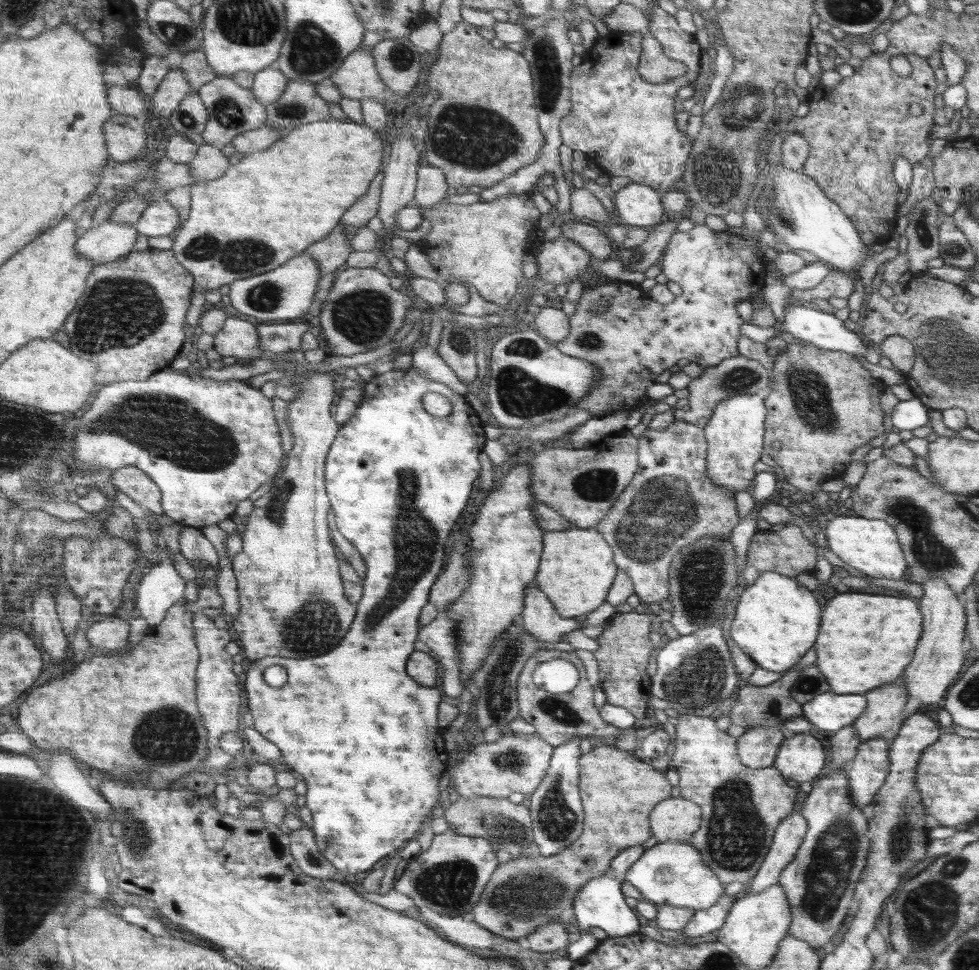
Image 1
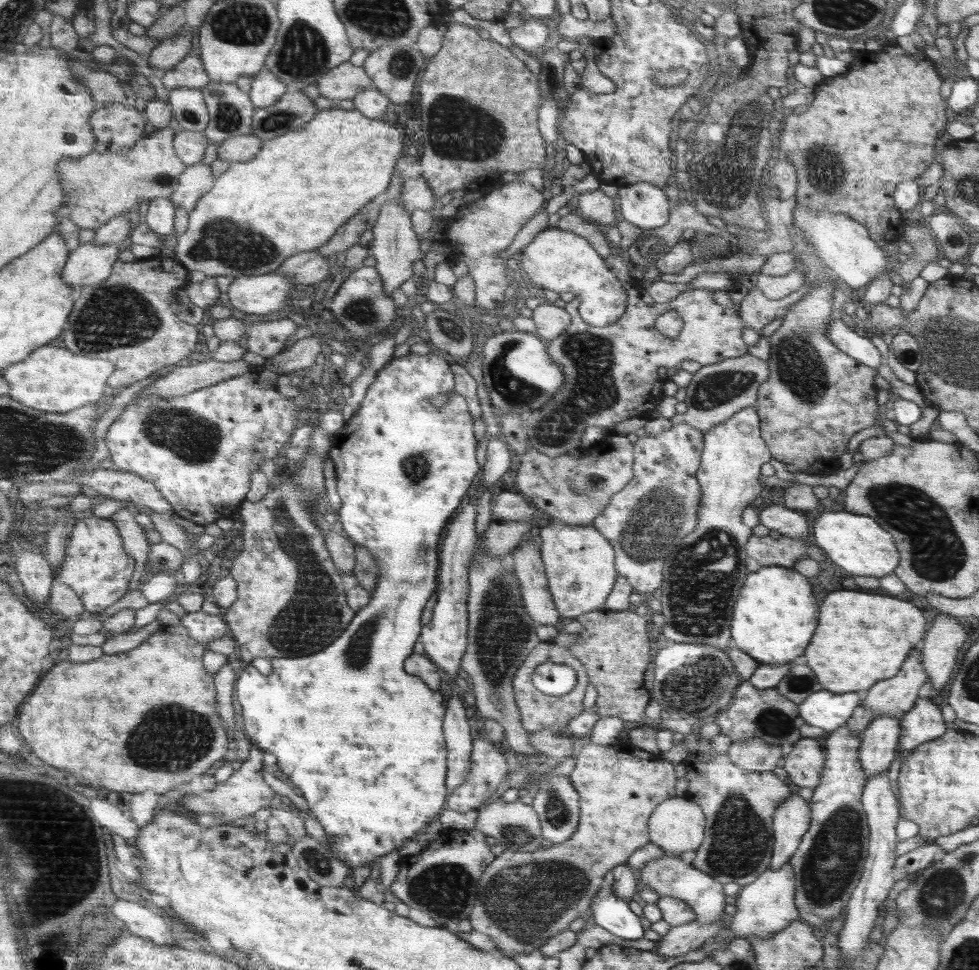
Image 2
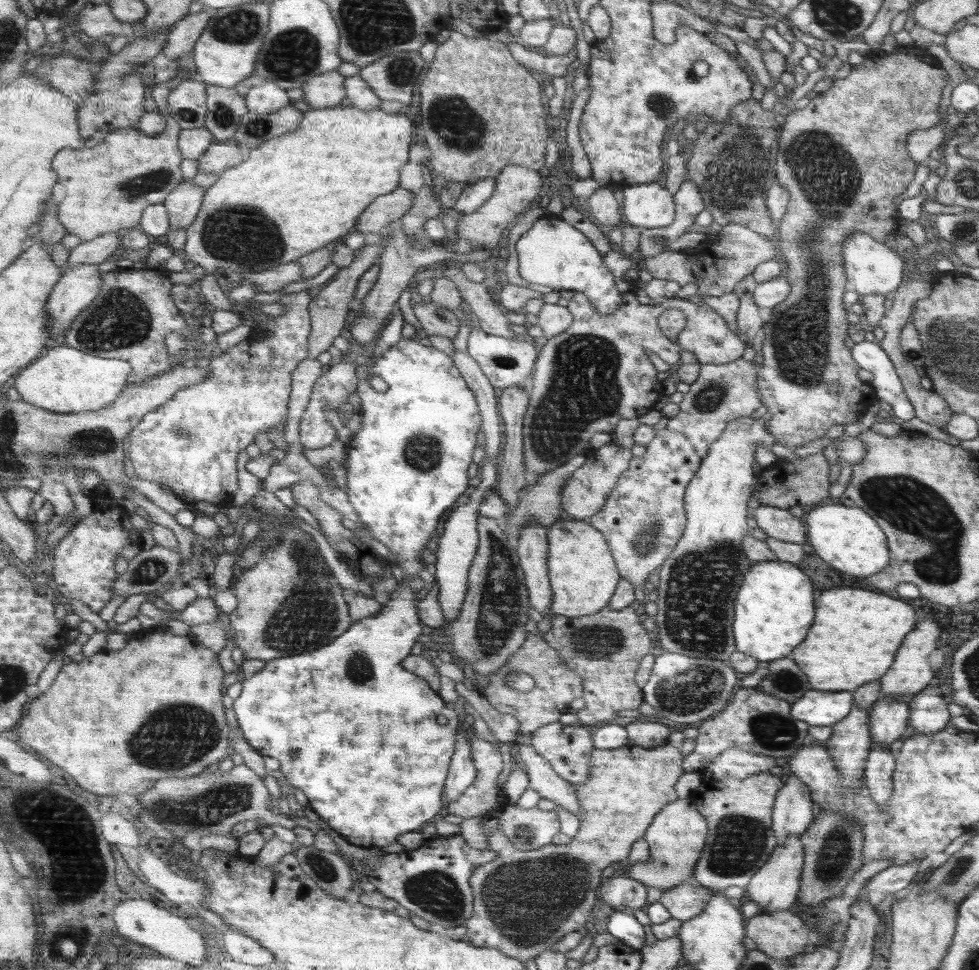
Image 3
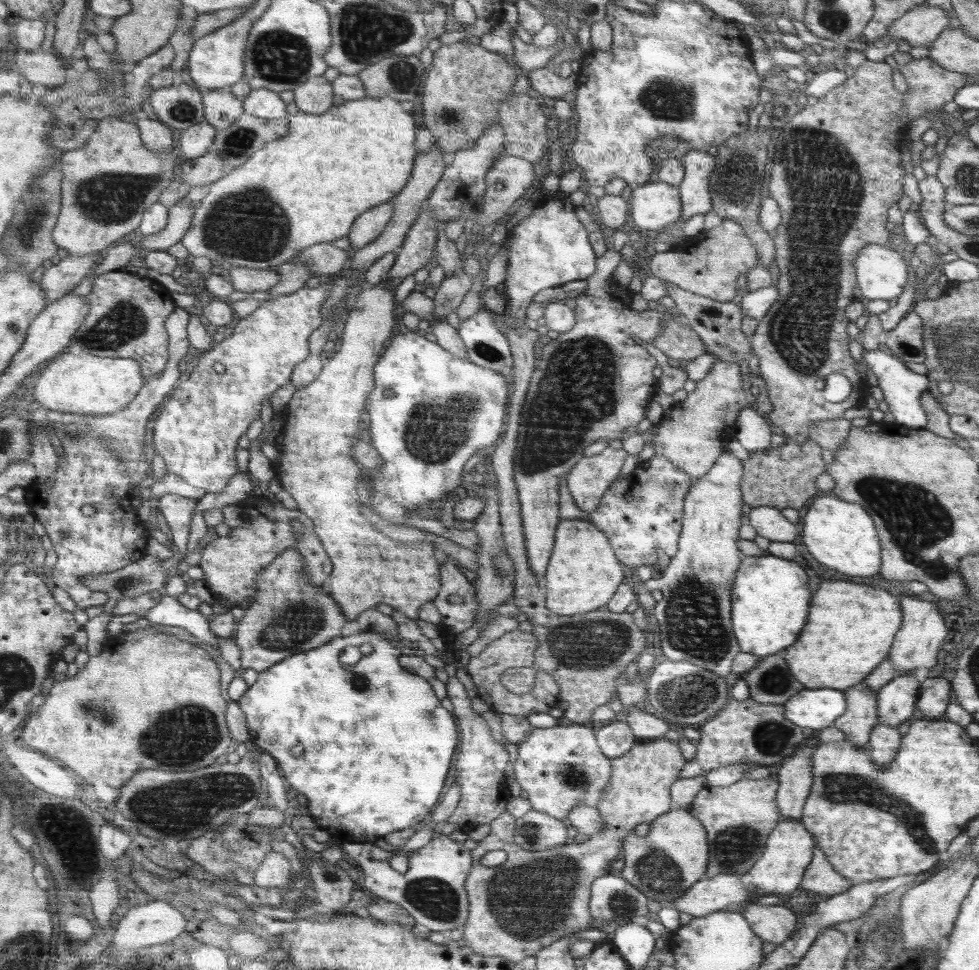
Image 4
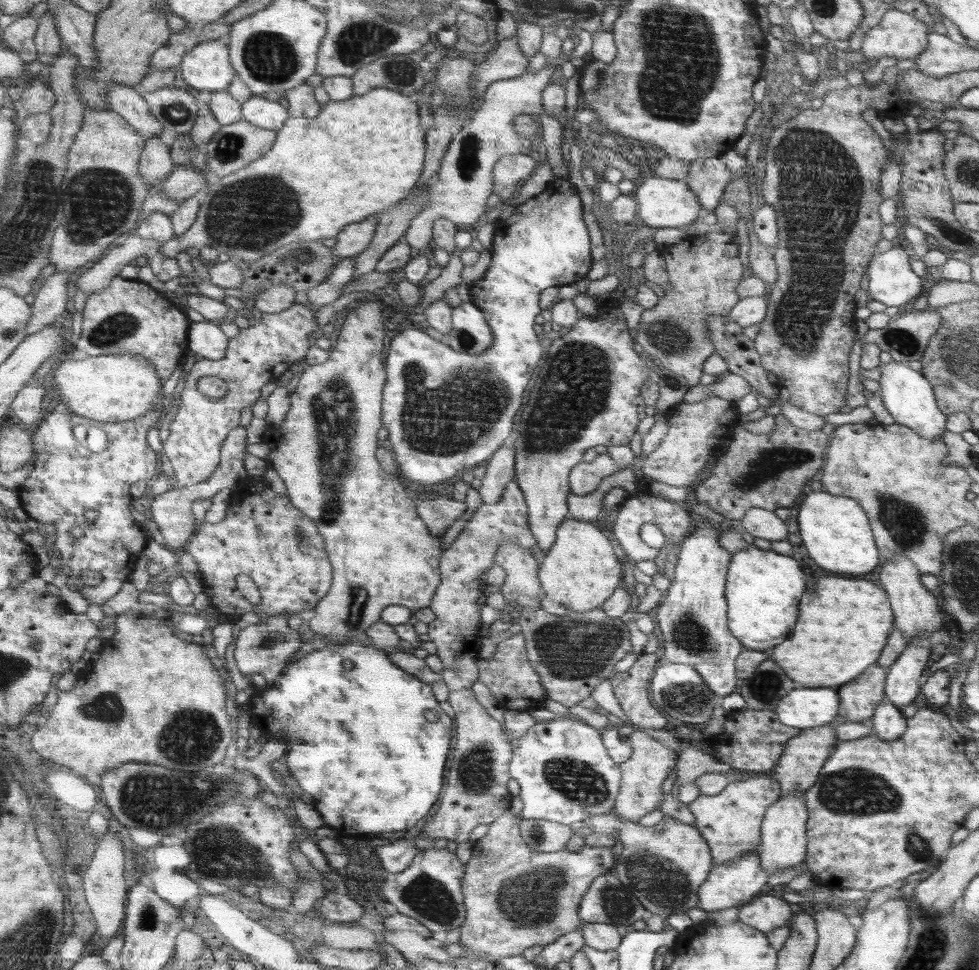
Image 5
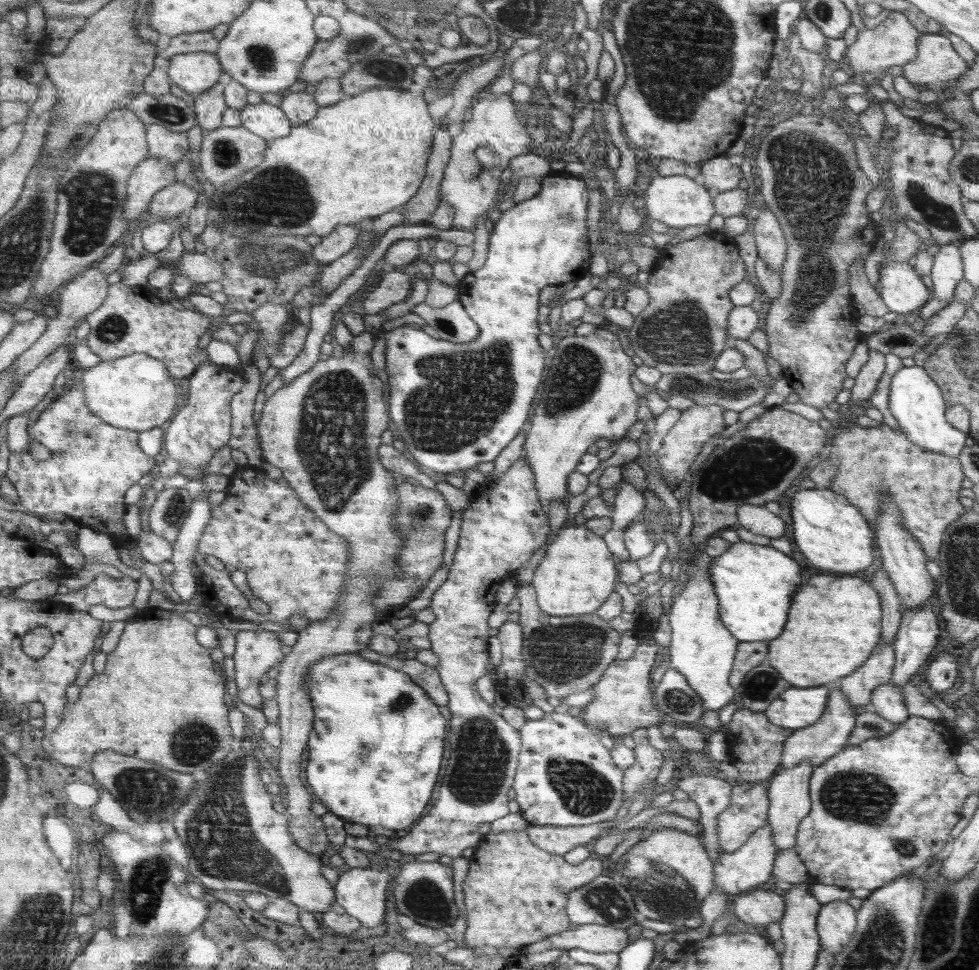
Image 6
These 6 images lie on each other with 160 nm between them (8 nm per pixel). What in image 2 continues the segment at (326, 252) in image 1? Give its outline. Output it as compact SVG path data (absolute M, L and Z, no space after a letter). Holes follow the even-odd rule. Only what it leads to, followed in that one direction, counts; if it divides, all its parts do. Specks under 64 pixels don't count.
M317 249L293 254L275 272L289 274L296 285L313 285L333 276L328 257L319 254Z

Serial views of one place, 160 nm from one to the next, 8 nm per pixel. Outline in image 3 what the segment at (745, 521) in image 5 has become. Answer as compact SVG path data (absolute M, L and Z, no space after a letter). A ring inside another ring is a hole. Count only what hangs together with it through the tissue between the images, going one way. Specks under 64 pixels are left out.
M761 505L753 510L758 528L772 538L804 545L807 537L807 527L804 519L790 513L788 509Z

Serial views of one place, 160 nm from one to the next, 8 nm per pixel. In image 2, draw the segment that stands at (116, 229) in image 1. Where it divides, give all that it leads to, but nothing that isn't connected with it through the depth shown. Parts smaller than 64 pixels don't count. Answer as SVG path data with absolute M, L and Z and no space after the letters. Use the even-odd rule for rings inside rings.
M90 241L84 245L80 243L72 253L70 258L66 261L66 270L62 274L66 274L66 284L69 284L74 290L78 291L83 286L89 284L97 284L98 282L106 281L110 273L113 272L113 264L119 260L118 255L127 247L127 243L120 244L95 244Z

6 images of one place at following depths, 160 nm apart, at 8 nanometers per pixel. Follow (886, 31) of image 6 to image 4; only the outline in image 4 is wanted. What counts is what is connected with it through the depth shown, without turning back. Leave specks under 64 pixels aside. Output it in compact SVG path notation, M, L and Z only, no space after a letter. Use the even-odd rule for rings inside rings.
M922 4L890 23L887 34L897 43L906 40L911 47L930 45L954 19L950 12Z

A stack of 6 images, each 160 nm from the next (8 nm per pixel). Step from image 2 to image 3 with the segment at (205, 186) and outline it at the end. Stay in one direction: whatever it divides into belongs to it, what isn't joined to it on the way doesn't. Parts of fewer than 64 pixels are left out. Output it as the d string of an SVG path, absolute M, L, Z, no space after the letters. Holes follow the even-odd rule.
M185 179L169 194L163 202L169 213L169 230L176 232L179 228L187 229L200 210L205 188Z

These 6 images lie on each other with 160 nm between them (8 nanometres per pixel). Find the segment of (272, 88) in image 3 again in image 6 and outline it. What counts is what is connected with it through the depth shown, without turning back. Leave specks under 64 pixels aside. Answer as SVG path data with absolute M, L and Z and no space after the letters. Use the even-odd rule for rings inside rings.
M265 102L247 104L240 110L241 126L260 135L267 142L284 138L292 131L292 123L281 107Z

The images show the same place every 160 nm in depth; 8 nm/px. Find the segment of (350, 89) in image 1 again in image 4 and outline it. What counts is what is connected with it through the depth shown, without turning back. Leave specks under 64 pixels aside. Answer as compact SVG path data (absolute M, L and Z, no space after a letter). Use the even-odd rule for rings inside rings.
M323 75L306 80L293 93L294 102L302 112L319 115L333 107L332 85Z

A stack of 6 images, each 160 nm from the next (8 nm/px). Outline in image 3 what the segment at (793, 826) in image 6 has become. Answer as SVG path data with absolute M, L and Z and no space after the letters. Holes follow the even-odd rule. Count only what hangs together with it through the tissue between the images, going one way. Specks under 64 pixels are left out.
M790 836L784 844L777 844L770 858L762 868L757 870L749 885L745 888L744 900L752 900L762 907L761 912L771 913L785 911L796 902L800 893L802 871L804 869L805 850L802 848L800 838Z

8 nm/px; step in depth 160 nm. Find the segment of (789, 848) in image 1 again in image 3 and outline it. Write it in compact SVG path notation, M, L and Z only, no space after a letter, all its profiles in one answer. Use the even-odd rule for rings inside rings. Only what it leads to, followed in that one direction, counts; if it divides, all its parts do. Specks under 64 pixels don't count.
M790 775L773 805L773 831L777 844L784 844L790 836L798 838L813 823L812 791L796 775Z

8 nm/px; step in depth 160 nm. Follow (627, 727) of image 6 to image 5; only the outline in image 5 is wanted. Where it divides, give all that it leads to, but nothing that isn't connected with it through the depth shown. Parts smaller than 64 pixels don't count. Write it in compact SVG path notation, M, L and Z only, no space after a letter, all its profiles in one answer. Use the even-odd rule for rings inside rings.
M644 652L638 656L629 670L619 672L610 679L620 708L624 710L635 730L666 726L666 718L650 704L648 698L648 682L652 678L656 662L656 652Z

